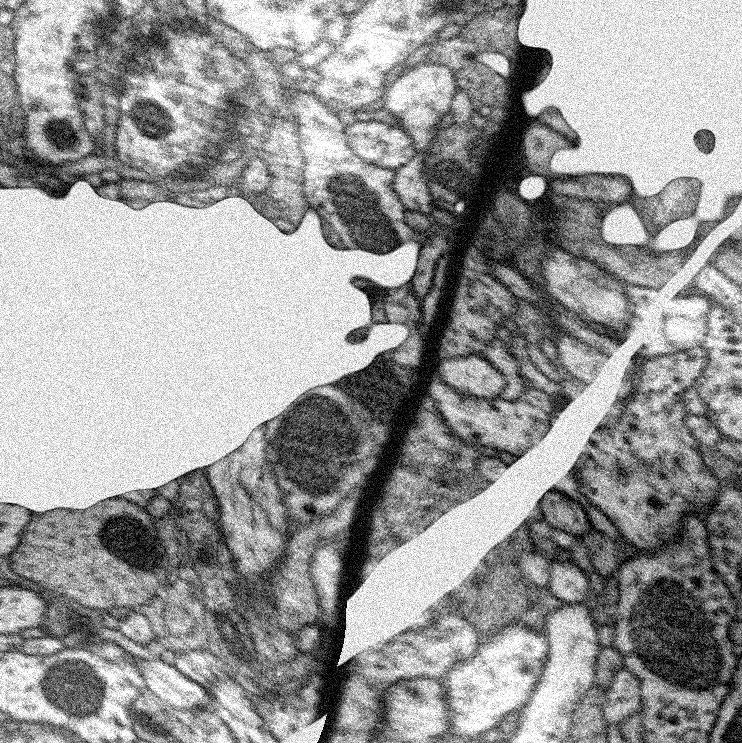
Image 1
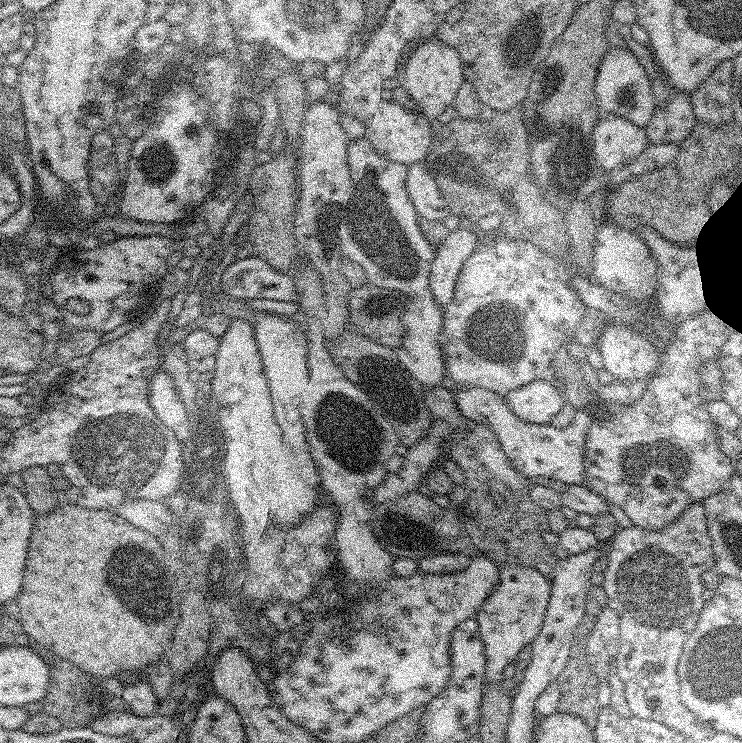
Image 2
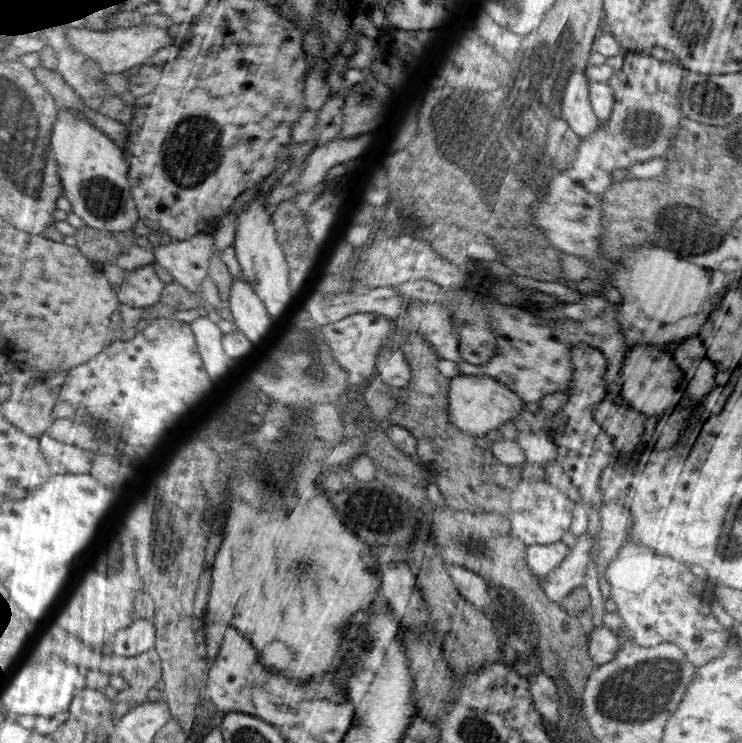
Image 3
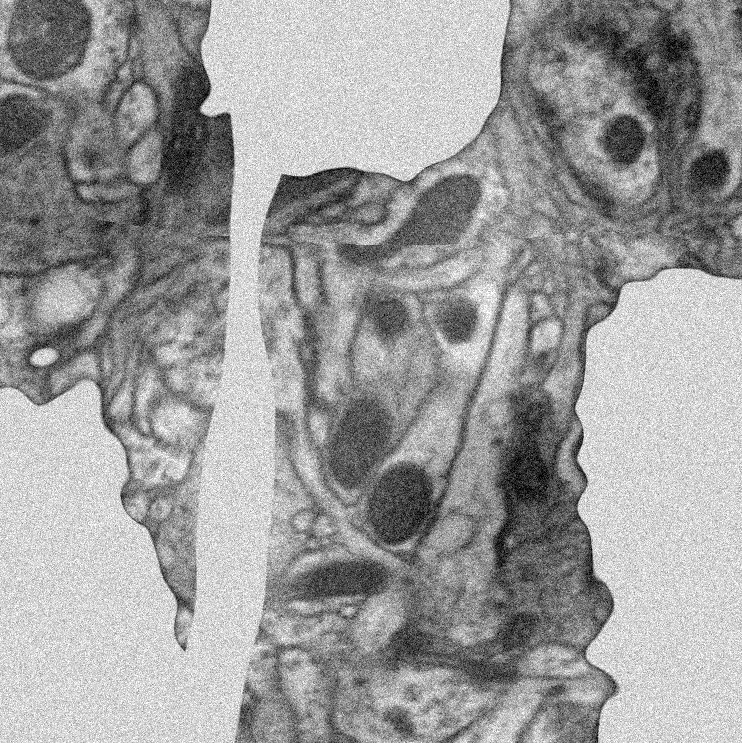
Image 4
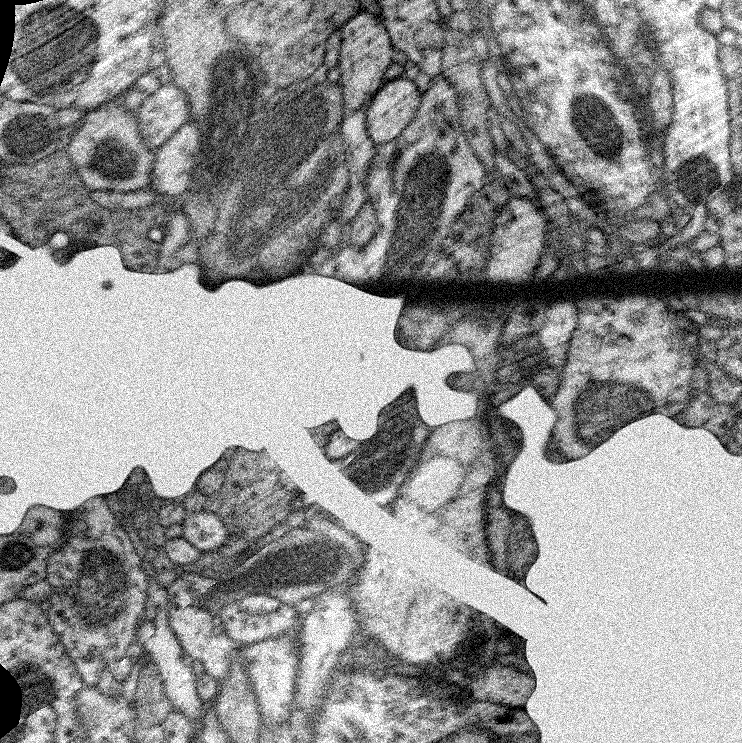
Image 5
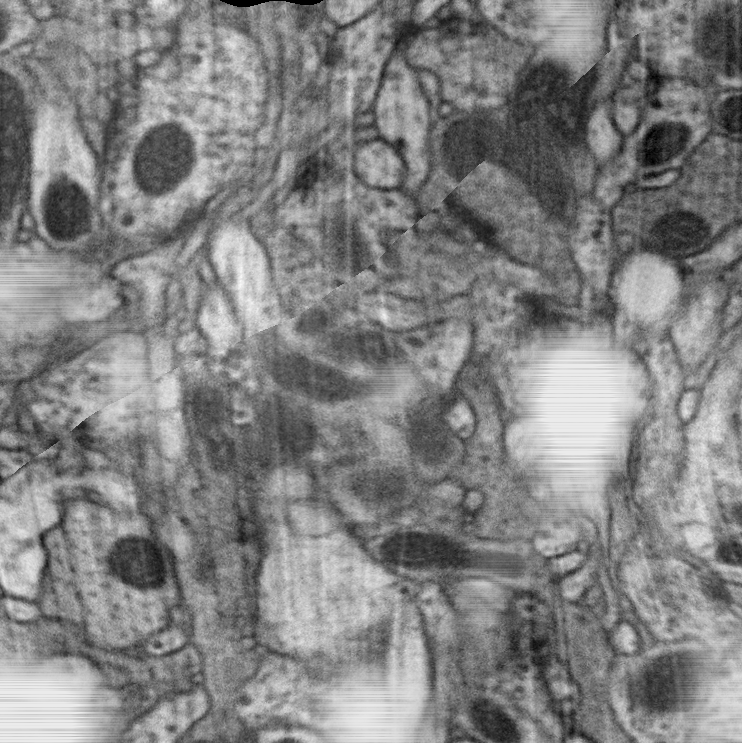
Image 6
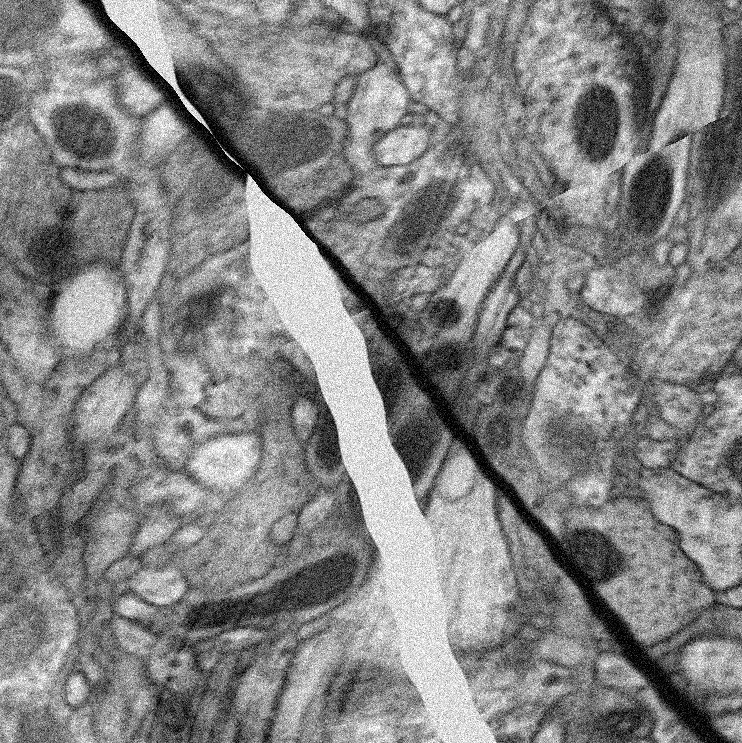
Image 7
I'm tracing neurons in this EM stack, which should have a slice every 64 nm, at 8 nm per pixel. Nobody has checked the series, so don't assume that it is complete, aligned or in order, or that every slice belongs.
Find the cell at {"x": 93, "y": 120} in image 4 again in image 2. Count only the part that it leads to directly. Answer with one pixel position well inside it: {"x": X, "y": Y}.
{"x": 675, "y": 122}

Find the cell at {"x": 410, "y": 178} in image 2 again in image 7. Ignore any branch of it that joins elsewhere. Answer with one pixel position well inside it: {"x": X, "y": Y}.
{"x": 379, "y": 103}

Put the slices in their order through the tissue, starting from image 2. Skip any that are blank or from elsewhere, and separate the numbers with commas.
2, 1, 4, 5, 7, 6, 3

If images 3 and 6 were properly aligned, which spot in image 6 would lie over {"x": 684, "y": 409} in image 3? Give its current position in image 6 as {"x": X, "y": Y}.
{"x": 659, "y": 417}

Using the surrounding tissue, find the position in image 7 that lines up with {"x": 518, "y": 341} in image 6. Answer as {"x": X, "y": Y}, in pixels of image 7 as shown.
{"x": 236, "y": 332}

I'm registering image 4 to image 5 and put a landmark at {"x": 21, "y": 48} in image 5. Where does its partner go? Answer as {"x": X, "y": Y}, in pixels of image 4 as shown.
{"x": 16, "y": 29}

